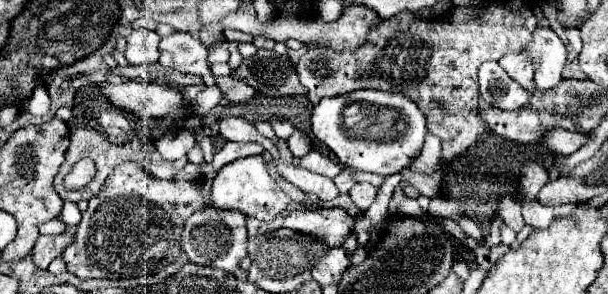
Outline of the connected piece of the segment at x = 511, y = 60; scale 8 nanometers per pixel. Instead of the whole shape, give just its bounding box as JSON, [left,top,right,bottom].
[499,50,535,92]

